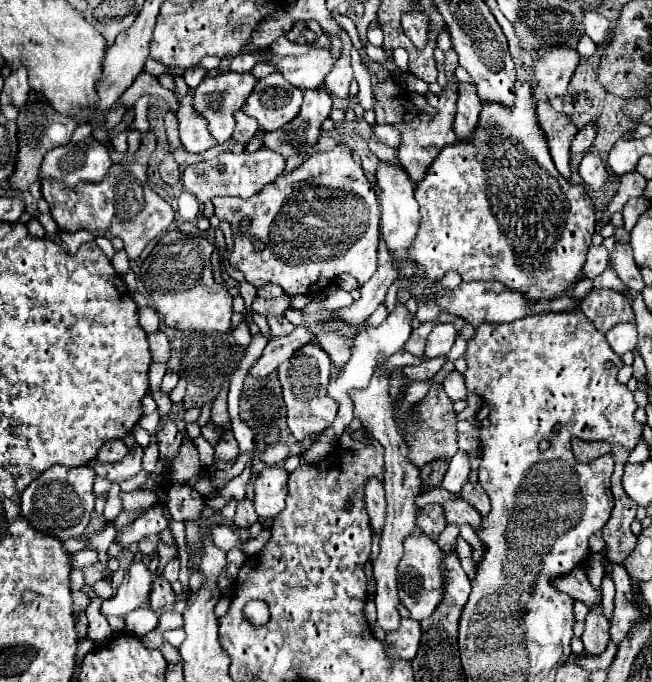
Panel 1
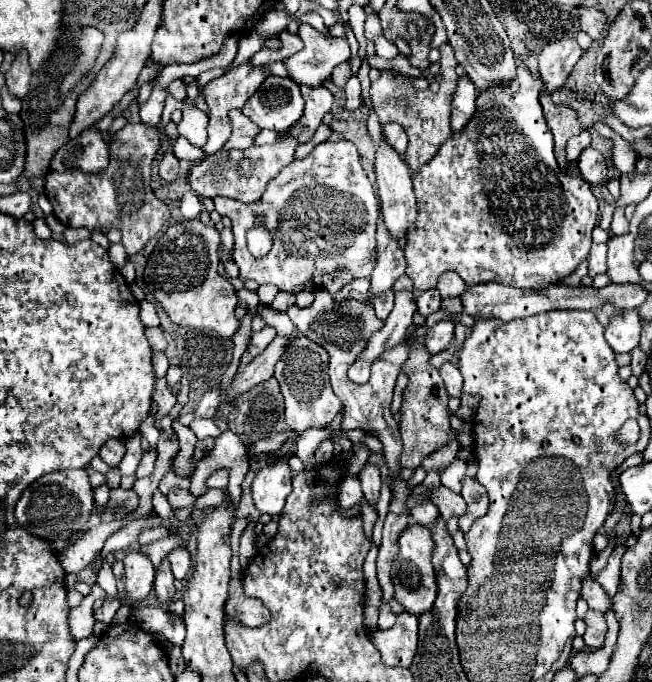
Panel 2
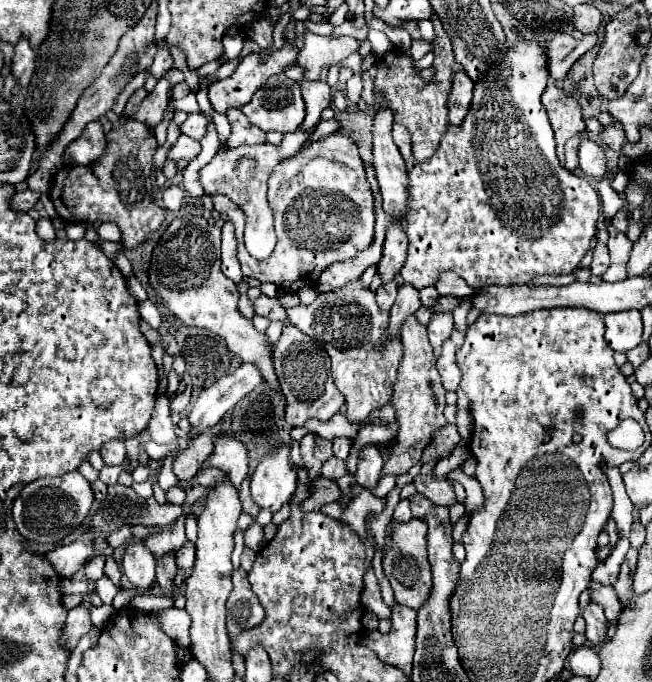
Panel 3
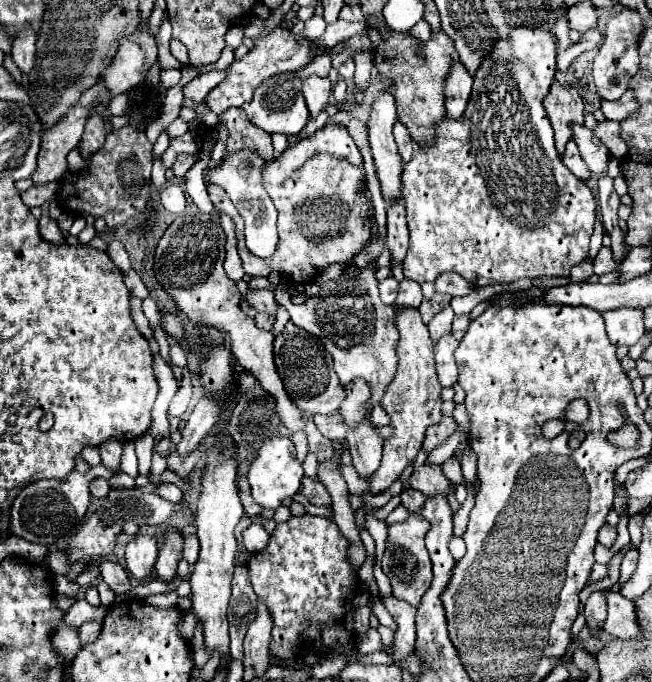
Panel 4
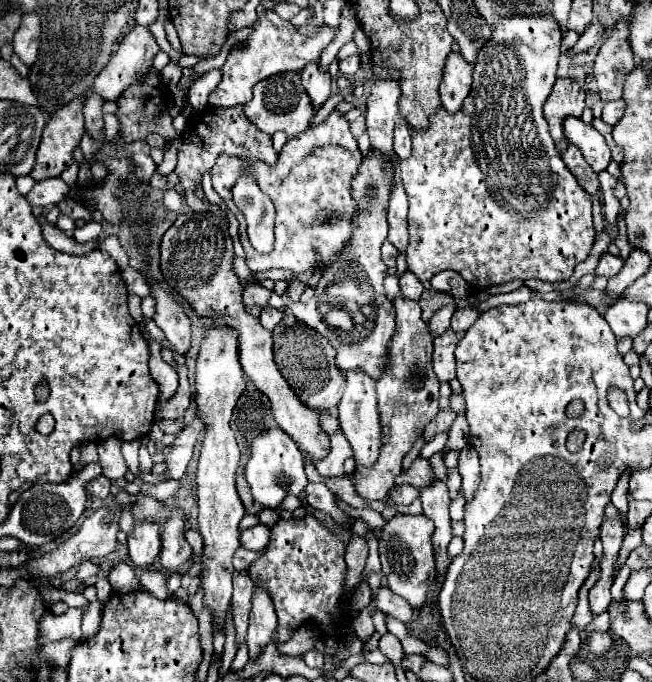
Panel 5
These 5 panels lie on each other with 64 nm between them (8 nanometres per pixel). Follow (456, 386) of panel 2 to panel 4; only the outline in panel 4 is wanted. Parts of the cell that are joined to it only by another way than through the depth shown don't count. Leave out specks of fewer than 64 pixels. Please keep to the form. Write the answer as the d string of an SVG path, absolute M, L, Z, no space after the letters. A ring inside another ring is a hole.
M446 334L436 342L436 370L438 370L438 380L444 388L450 388L458 380L458 368L454 362L454 350L458 348L458 340L452 334Z

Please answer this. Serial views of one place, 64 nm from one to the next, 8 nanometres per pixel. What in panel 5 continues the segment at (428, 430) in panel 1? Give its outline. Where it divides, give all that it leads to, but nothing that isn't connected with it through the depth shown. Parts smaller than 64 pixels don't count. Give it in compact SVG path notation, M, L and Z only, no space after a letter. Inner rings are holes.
M400 294L394 298L396 308L396 334L392 338L390 346L390 368L376 384L378 390L378 412L380 412L380 424L382 424L382 448L380 458L372 470L354 470L356 472L356 492L368 500L382 500L388 490L394 486L394 478L402 472L402 460L404 456L414 448L416 440L422 436L424 426L440 412L438 408L438 388L440 382L432 370L432 334L428 330L428 324L420 316L420 306L416 302L408 302L406 298L400 298Z

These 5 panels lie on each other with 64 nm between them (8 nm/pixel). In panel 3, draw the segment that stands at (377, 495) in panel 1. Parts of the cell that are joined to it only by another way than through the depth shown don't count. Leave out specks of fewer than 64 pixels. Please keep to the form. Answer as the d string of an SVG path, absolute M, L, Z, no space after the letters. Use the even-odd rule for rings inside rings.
M372 444L372 446L366 446L362 452L360 452L360 458L358 458L358 470L356 470L356 482L368 490L368 492L376 492L376 486L378 486L378 480L380 480L380 472L382 472L382 466L384 466L384 460L378 452L378 448Z

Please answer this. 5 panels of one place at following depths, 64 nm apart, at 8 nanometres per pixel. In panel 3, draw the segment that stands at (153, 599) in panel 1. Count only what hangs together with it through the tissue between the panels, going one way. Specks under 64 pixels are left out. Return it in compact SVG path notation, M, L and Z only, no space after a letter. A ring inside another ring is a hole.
M174 554L162 556L156 564L156 582L162 588L164 596L172 596L174 592L174 576L176 576L176 562L174 562Z

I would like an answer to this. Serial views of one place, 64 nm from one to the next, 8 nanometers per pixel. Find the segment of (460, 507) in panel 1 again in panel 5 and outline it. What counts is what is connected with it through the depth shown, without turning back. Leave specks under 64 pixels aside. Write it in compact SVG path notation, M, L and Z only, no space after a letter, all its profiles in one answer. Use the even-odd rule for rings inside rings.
M416 458L412 468L406 474L400 474L400 478L396 478L396 484L406 482L406 484L412 484L418 490L422 490L426 486L432 486L434 480L436 480L434 466L428 460L424 460L424 458Z

